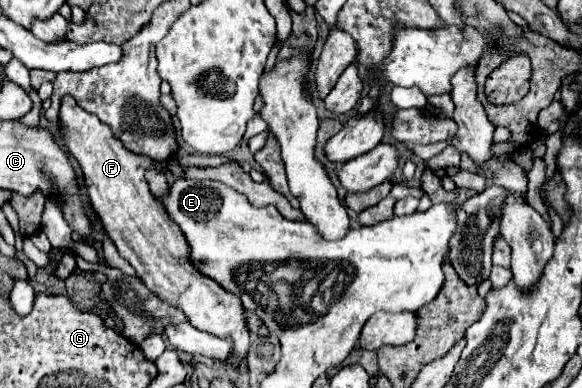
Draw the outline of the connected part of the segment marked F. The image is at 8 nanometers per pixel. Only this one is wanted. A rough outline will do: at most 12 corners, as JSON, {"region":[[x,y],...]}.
{"region":[[61,100],[57,132],[119,254],[195,328],[233,340],[245,308],[189,262],[181,228],[95,114]]}

